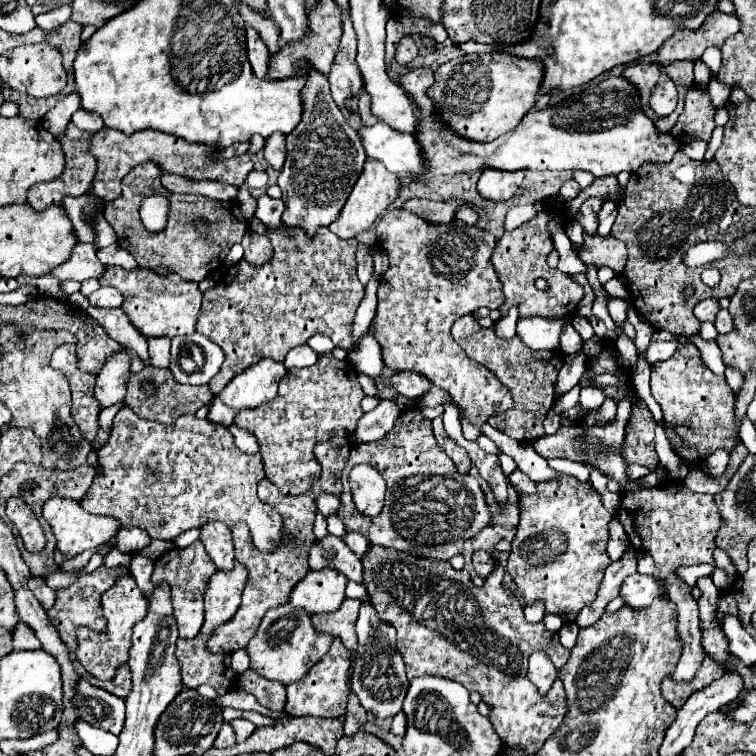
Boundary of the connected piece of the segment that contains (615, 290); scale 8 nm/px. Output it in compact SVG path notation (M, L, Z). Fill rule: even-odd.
M620 277L610 279L610 281L604 285L604 289L606 289L606 291L608 291L608 295L612 295L612 297L620 297L620 299L626 299L626 301L630 301L630 299L632 299L632 297L630 297L628 287L620 281Z

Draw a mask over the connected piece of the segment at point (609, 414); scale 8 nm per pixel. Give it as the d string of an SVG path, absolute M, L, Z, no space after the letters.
M606 397L606 401L602 403L600 411L594 415L594 419L588 419L586 425L596 425L596 423L606 423L612 421L616 415L616 401L612 397Z

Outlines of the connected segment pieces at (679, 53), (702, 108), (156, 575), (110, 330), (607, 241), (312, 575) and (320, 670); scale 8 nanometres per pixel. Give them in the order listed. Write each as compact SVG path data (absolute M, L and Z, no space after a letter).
M714 11L696 31L680 29L676 31L676 35L666 39L658 49L656 61L662 65L668 65L676 59L694 61L704 53L704 49L722 47L728 37L736 35L736 31L740 31L740 19L734 13L728 15L722 11Z
M692 85L686 91L684 111L676 121L676 127L672 127L670 135L678 139L680 145L688 145L692 141L710 143L712 131L716 127L714 113L716 113L716 107L712 105L708 89L700 89L698 85Z
M200 541L192 543L186 549L176 549L172 547L170 551L166 551L162 557L156 559L154 563L154 573L152 573L152 583L168 583L170 585L170 593L172 593L172 607L174 607L174 617L178 623L178 633L180 637L196 637L202 621L204 621L204 589L206 589L206 581L210 579L210 575L216 571L216 565L212 563L212 559L208 557L204 545Z
M74 293L70 297L70 301L86 311L90 317L94 317L102 327L104 331L114 339L118 341L122 347L126 347L130 353L134 355L140 355L140 359L144 359L148 363L148 345L146 345L146 337L128 321L126 313L122 309L96 309L88 303L86 297L82 297L80 293Z
M584 231L584 243L576 245L572 243L572 249L576 251L576 255L586 263L586 265L594 265L596 269L600 267L610 267L616 275L622 275L624 265L626 265L626 245L618 239L614 239L612 235L588 235Z
M334 569L310 571L300 583L296 583L296 587L292 587L288 603L292 607L306 609L310 615L336 611L346 599L346 581L348 579Z
M334 639L330 651L308 671L308 675L302 677L302 679L296 681L296 683L290 683L290 685L286 687L286 691L288 691L286 711L292 713L292 715L342 717L342 715L346 713L348 695L350 695L348 669L350 669L350 655L348 655L348 649L340 643L340 639Z

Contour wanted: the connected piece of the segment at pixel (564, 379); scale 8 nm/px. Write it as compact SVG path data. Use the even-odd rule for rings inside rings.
M566 355L564 359L564 367L558 375L558 383L556 383L556 395L564 395L566 391L570 391L572 387L576 387L582 379L586 371L586 355Z

